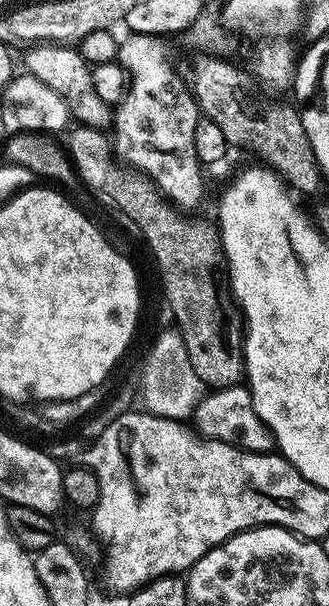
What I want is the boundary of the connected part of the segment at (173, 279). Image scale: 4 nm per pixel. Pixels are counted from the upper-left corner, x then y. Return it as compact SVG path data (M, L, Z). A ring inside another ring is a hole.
M76 123L63 134L62 145L75 169L75 176L79 184L82 183L92 193L113 201L118 208L124 209L125 218L137 224L136 233L144 236L148 244L151 260L154 262L155 272L160 272L158 285L167 290L169 300L167 308L171 309L175 325L186 343L186 355L190 355L190 364L198 379L209 390L229 389L232 385L241 384L245 376L244 351L242 337L239 332L220 333L224 329L224 308L230 305L230 297L226 292L226 277L222 270L225 268L224 251L220 248L220 234L215 224L207 225L204 221L190 221L181 215L165 198L160 191L143 174L125 167L118 160L113 142L104 129L96 129L92 125Z

